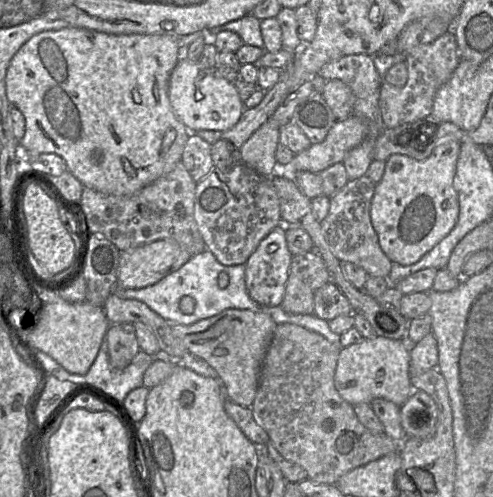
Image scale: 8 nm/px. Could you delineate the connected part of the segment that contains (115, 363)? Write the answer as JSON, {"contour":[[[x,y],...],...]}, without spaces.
{"contour":[[[110,324],[106,332],[109,361],[113,368],[124,369],[140,351],[134,325]]]}

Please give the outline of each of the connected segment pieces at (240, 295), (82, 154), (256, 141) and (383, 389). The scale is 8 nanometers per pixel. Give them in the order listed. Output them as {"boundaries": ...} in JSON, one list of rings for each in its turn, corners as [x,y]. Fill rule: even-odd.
{"boundaries":[[[[205,251],[192,256],[178,270],[167,275],[154,285],[139,289],[119,287],[118,283],[113,291],[123,299],[135,299],[145,303],[150,309],[159,314],[171,324],[191,325],[200,320],[213,317],[226,309],[250,309],[268,313],[277,324],[291,323],[302,326],[324,336],[331,343],[341,347],[340,335],[331,331],[329,322],[315,314],[291,314],[281,306],[269,307],[257,303],[247,291],[245,281],[245,264],[223,265],[211,251]],[[221,272],[229,276],[229,284],[221,289],[217,277]]],[[[63,28],[43,31],[32,36],[11,58],[5,76],[7,100],[13,107],[21,111],[25,118],[25,133],[19,141],[30,153],[54,153],[60,156],[71,172],[84,187],[118,196],[130,196],[145,186],[155,182],[171,172],[182,154],[190,132],[178,119],[169,100],[170,76],[181,58],[181,48],[177,37],[163,34],[128,34],[114,35],[84,28]]],[[[270,117],[241,146],[240,161],[263,176],[276,175],[278,164],[275,152],[279,144],[279,129]]],[[[381,336],[365,338],[340,349],[334,374],[335,388],[351,405],[370,404],[376,398],[383,398],[401,407],[413,391],[410,361],[410,345],[406,341]]]]}

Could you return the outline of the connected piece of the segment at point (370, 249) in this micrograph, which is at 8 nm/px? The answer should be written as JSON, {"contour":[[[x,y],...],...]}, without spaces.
{"contour":[[[367,175],[349,180],[340,191],[330,197],[329,212],[320,224],[333,254],[341,262],[356,264],[370,276],[388,278],[392,261],[382,250],[371,222],[370,209],[375,187],[376,184]]]}

